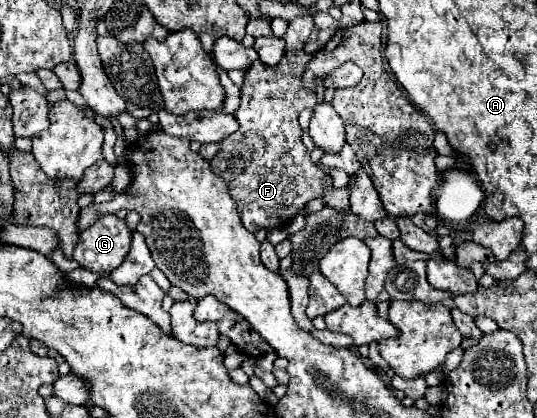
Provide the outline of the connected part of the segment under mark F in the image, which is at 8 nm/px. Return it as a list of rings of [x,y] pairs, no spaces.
[[[293,52],[293,56],[285,54],[273,68],[261,64],[259,60],[247,68],[241,88],[241,106],[235,112],[239,130],[221,142],[221,150],[211,160],[211,170],[227,182],[229,192],[237,202],[243,226],[253,234],[261,228],[283,228],[297,214],[307,216],[305,206],[309,200],[323,198],[327,206],[337,208],[343,214],[339,240],[349,236],[361,240],[375,238],[377,230],[373,222],[353,216],[349,208],[349,190],[331,186],[331,178],[317,164],[313,164],[301,140],[297,116],[301,110],[317,104],[315,92],[309,92],[309,88],[301,84],[303,68],[309,64],[309,58],[311,56],[305,52]]]

